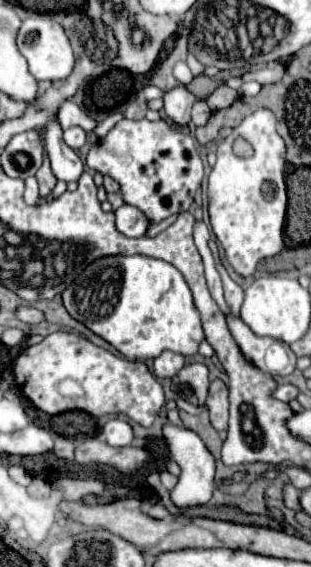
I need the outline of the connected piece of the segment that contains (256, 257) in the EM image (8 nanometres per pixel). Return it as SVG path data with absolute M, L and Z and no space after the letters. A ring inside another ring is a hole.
M267 108L249 114L217 148L217 162L208 178L209 218L213 234L223 246L229 266L243 278L253 276L263 258L277 256L285 248L287 160L283 160L283 152L287 152L287 146L275 128L275 114ZM237 136L243 136L253 146L255 154L251 158L239 158L233 154L231 144Z

